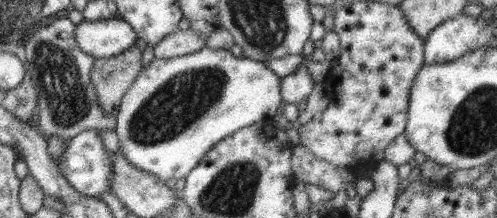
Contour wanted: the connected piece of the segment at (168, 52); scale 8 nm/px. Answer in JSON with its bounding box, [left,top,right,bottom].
[155,28,207,59]

